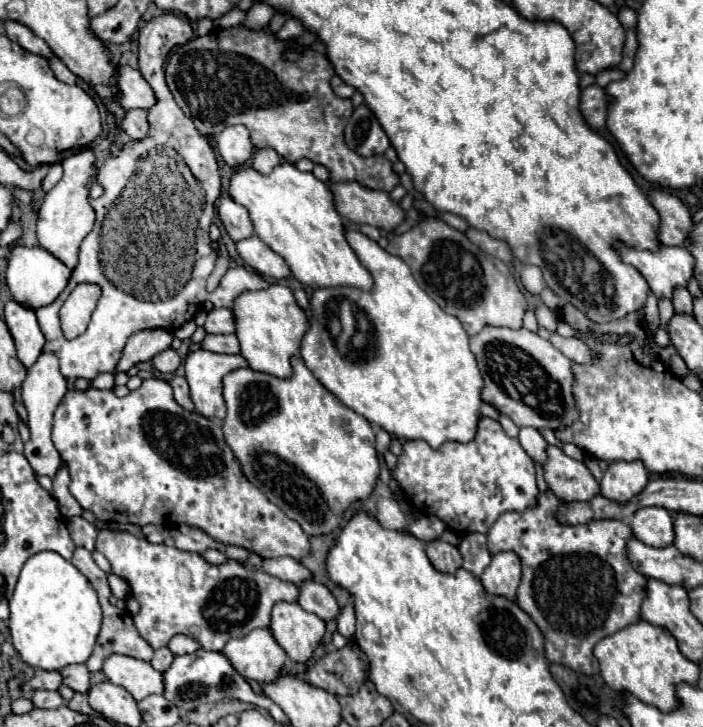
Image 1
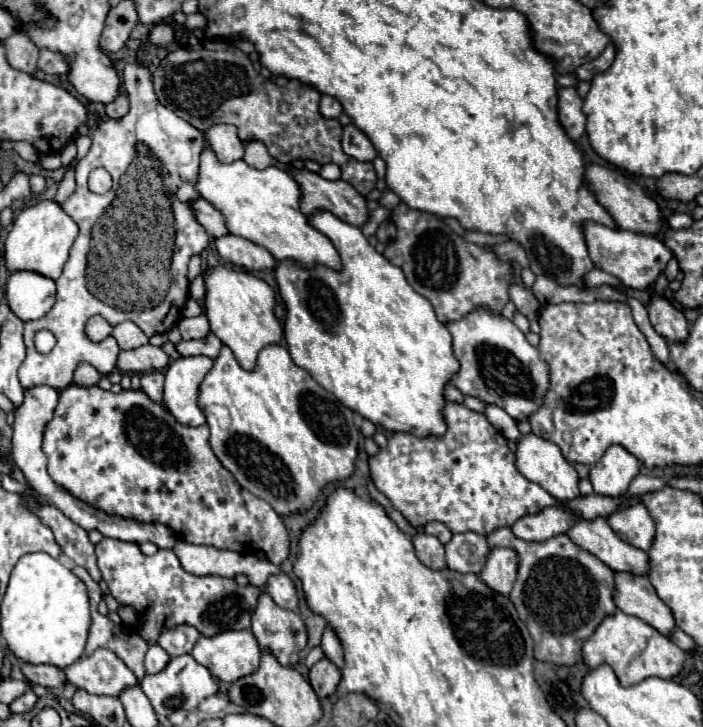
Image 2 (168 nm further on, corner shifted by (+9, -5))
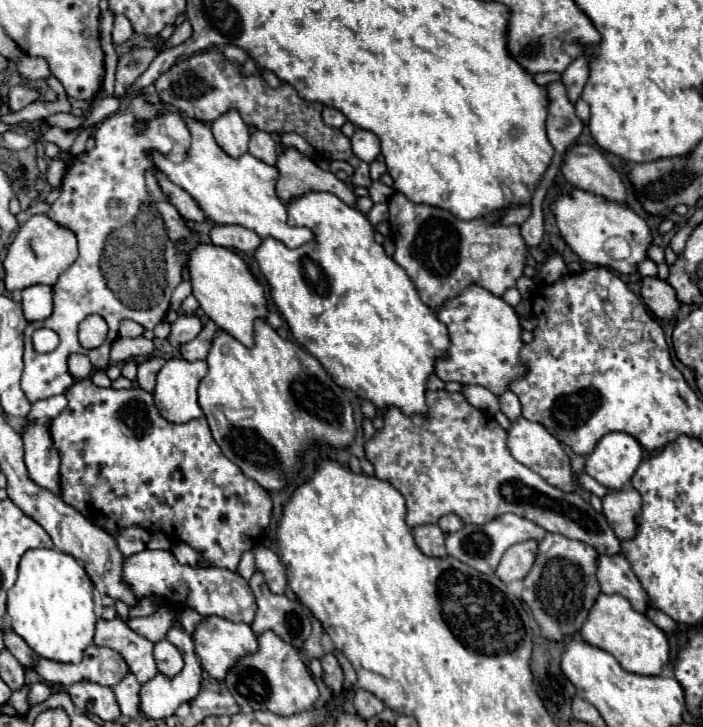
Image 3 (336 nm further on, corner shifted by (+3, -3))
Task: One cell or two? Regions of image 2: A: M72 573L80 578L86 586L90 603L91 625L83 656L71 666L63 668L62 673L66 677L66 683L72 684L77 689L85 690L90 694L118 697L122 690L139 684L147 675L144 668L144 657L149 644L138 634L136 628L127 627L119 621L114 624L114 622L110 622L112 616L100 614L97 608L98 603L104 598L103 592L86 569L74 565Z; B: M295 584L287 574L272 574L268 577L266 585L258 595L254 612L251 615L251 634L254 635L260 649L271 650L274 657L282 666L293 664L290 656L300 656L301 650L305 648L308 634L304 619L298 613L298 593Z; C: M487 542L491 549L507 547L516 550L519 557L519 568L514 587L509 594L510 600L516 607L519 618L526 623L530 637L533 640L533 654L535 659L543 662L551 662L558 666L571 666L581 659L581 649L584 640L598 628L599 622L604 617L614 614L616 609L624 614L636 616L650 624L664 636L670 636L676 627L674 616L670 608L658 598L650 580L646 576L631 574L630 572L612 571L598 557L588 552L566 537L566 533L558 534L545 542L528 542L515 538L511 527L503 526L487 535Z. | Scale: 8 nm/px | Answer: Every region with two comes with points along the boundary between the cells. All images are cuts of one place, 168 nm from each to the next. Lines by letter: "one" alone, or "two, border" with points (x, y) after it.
A: two, border (83, 655), (91, 653), (98, 647), (106, 647), (123, 662), (139, 682)
B: two, border (263, 590), (281, 607), (297, 612)
C: two, border (614, 571), (612, 597), (613, 603), (617, 608)

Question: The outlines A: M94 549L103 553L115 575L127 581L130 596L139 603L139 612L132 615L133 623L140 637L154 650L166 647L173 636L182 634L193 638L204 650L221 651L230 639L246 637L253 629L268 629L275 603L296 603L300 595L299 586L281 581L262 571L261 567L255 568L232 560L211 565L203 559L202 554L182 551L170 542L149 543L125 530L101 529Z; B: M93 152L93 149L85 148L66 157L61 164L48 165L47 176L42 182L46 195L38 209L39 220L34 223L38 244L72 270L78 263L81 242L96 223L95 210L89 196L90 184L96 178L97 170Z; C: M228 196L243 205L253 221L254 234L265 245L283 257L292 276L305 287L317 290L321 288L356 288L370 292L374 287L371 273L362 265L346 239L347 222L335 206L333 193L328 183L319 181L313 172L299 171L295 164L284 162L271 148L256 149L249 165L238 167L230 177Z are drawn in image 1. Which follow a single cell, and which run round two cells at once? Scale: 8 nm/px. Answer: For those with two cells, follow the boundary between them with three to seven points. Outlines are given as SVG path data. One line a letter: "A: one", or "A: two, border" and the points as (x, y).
A: one
B: two, border (60, 164), (63, 170), (62, 175), (46, 192)
C: two, border (283, 161), (266, 174), (262, 174), (248, 165)

